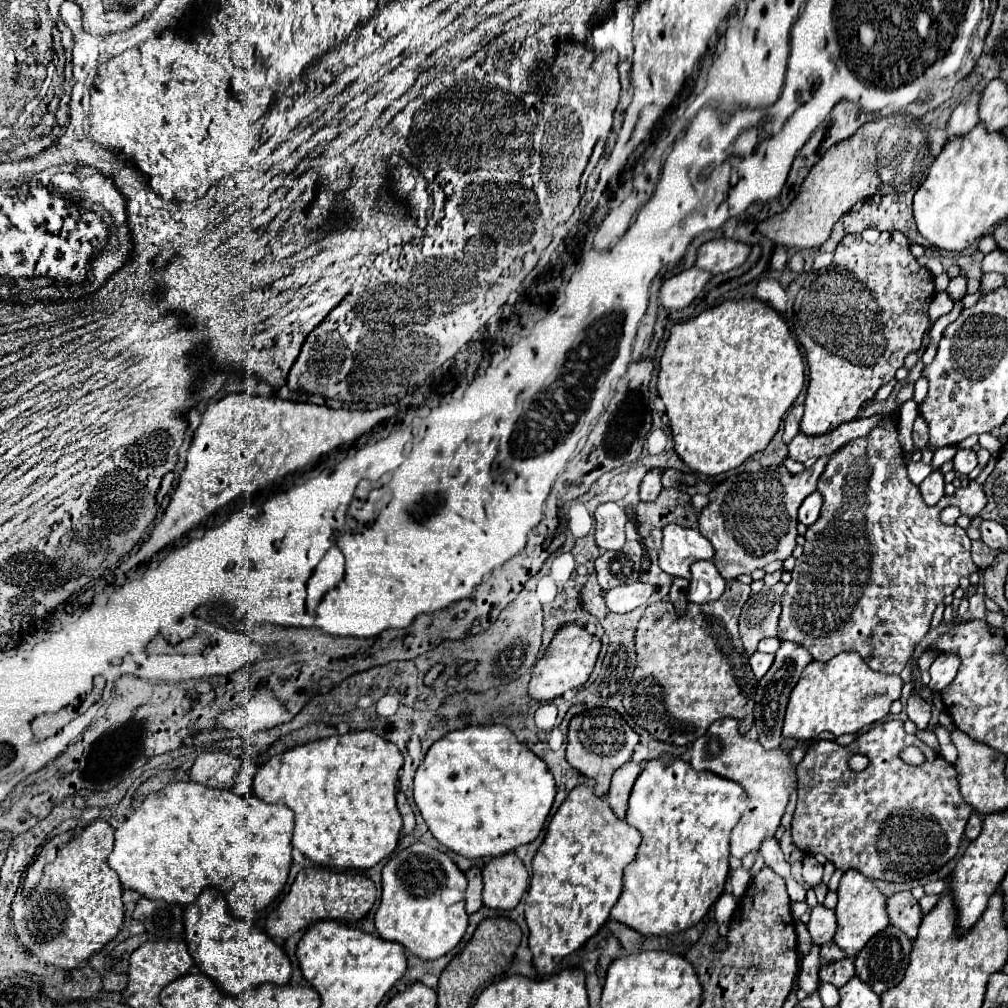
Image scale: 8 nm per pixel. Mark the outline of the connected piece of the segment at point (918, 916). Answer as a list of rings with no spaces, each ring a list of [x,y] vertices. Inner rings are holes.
[[[901,891],[889,897],[887,915],[891,925],[901,929],[909,939],[917,937],[917,929],[923,921],[923,913],[919,909],[919,901],[911,895],[911,891]]]

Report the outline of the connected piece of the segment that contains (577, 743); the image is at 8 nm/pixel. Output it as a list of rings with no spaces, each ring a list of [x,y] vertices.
[[[591,709],[579,713],[569,723],[567,735],[567,763],[581,775],[595,779],[595,793],[603,797],[609,791],[611,775],[633,755],[639,735],[627,725],[627,721],[613,709]]]

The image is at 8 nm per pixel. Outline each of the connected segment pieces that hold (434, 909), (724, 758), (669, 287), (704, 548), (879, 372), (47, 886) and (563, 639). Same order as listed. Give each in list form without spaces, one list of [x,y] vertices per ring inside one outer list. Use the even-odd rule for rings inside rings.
[[[413,843],[409,849],[403,849],[395,857],[391,857],[383,867],[383,895],[381,895],[381,905],[375,913],[375,927],[383,939],[403,945],[415,957],[425,961],[439,959],[445,953],[449,953],[465,935],[467,929],[465,889],[467,889],[467,879],[447,853],[439,849],[431,849],[425,843]]]
[[[721,719],[715,721],[705,735],[695,739],[695,743],[691,745],[689,763],[695,771],[711,771],[723,779],[739,783],[745,789],[749,805],[743,813],[743,823],[737,823],[731,831],[731,855],[743,859],[747,853],[759,851],[761,841],[765,837],[773,837],[773,833],[777,831],[789,795],[797,785],[795,769],[791,767],[789,755],[781,749],[775,749],[773,753],[765,751],[759,741],[751,741],[737,731],[735,719]]]
[[[689,267],[681,271],[679,275],[669,277],[659,293],[659,303],[667,311],[679,311],[687,307],[707,285],[707,281],[713,275],[709,271],[703,271],[699,267]]]
[[[679,525],[663,527],[663,547],[659,551],[659,567],[673,575],[689,579],[689,567],[695,561],[713,559],[713,545],[697,531]]]
[[[883,231],[881,237],[875,241],[875,243],[867,243],[861,235],[845,235],[843,241],[837,245],[837,251],[835,251],[835,257],[831,261],[829,267],[825,269],[819,269],[819,271],[811,271],[807,277],[805,277],[805,283],[795,299],[795,319],[793,319],[793,329],[797,333],[797,339],[799,343],[803,345],[805,349],[805,357],[807,357],[807,365],[809,365],[809,387],[807,387],[807,395],[805,395],[805,413],[803,413],[803,419],[801,419],[801,431],[805,435],[821,435],[821,433],[829,433],[829,429],[835,429],[837,425],[845,423],[845,421],[853,421],[859,413],[859,409],[871,401],[877,393],[877,389],[887,383],[889,379],[895,377],[895,371],[899,367],[903,367],[903,359],[907,357],[907,353],[911,351],[919,351],[921,349],[921,339],[923,339],[923,333],[929,325],[929,305],[933,301],[933,295],[935,295],[935,287],[933,287],[933,275],[929,273],[929,269],[923,269],[917,259],[911,255],[909,251],[909,241],[903,233],[899,231]]]
[[[95,819],[91,821],[85,831],[69,841],[59,853],[57,859],[43,869],[43,879],[39,887],[33,891],[31,897],[25,897],[19,889],[13,905],[11,905],[11,921],[15,927],[15,933],[19,937],[19,943],[29,949],[41,963],[53,965],[59,969],[75,969],[81,961],[89,959],[91,953],[105,947],[123,925],[123,901],[121,901],[121,883],[115,871],[107,865],[107,857],[113,851],[113,827],[103,821]]]
[[[569,623],[557,631],[553,637],[551,645],[547,647],[545,655],[537,665],[533,667],[531,673],[531,683],[529,683],[529,697],[537,701],[551,701],[555,697],[561,697],[569,689],[579,689],[591,675],[597,655],[601,651],[601,641],[595,635],[589,635],[585,627],[579,627],[575,623]]]

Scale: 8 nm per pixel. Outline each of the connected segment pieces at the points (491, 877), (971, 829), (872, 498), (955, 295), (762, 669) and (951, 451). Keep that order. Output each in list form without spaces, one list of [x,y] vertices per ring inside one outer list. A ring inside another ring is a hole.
[[[515,853],[491,859],[483,867],[483,905],[509,911],[521,901],[529,887],[529,873]]]
[[[971,813],[969,817],[969,823],[967,823],[967,829],[965,829],[965,837],[969,841],[973,841],[979,833],[981,833],[981,825],[983,825],[983,819],[979,813]]]
[[[879,425],[867,437],[855,439],[855,445],[841,447],[825,465],[817,491],[823,497],[821,515],[805,533],[803,555],[797,559],[791,571],[793,579],[783,593],[777,637],[805,647],[815,661],[829,661],[843,651],[855,651],[873,671],[899,675],[919,641],[927,635],[935,607],[959,587],[961,577],[977,571],[965,529],[941,523],[939,513],[947,505],[957,505],[963,515],[977,515],[985,507],[985,493],[977,481],[971,481],[951,497],[945,495],[937,505],[925,505],[919,487],[907,477],[905,455],[897,441],[897,429],[891,425]],[[893,559],[895,571],[901,567],[905,573],[885,573],[889,563],[893,567]]]
[[[955,277],[951,279],[949,287],[947,287],[947,295],[953,299],[953,301],[961,301],[965,295],[967,295],[967,277]]]
[[[757,651],[757,653],[753,653],[753,655],[749,657],[751,669],[753,669],[753,673],[755,673],[757,679],[761,679],[761,677],[769,671],[769,667],[773,665],[773,659],[775,659],[775,655],[771,655],[771,653],[761,653],[761,651]]]
[[[949,445],[949,447],[939,447],[939,449],[935,449],[933,461],[931,461],[933,469],[939,469],[945,461],[951,461],[951,459],[955,457],[955,453],[957,453],[957,451],[959,451],[959,447],[957,447],[957,445]]]

